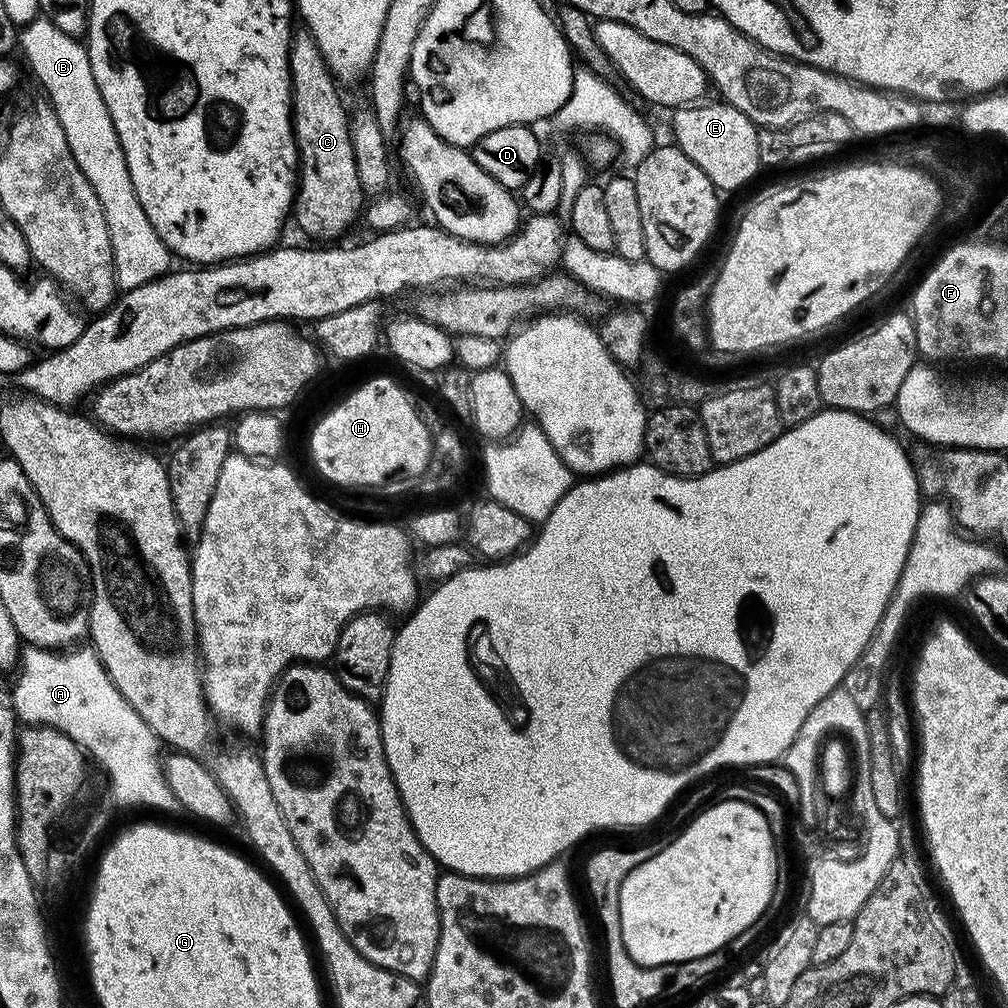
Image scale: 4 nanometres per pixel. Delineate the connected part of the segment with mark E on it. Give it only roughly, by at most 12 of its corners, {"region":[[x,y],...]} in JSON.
{"region":[[732,104],[671,113],[677,148],[732,192],[762,168],[758,128]]}

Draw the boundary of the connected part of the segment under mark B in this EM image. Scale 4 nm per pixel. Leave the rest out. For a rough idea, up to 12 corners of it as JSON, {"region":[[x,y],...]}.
{"region":[[54,22],[19,29],[106,218],[116,287],[174,260],[150,226],[87,47]]}

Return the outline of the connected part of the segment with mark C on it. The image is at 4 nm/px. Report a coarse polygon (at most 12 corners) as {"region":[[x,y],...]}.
{"region":[[306,30],[288,51],[294,220],[336,242],[366,208],[349,109]]}

